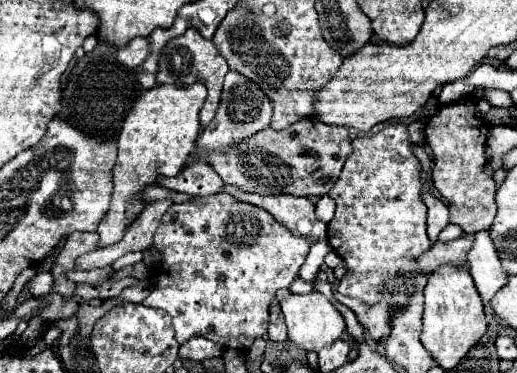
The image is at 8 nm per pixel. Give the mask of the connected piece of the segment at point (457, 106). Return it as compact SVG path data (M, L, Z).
M467 95L457 103L443 105L427 123L427 143L435 153L431 179L435 189L447 199L451 211L451 223L463 227L465 233L491 229L497 205L495 205L495 181L485 173L487 165L487 125L475 113L477 97Z

